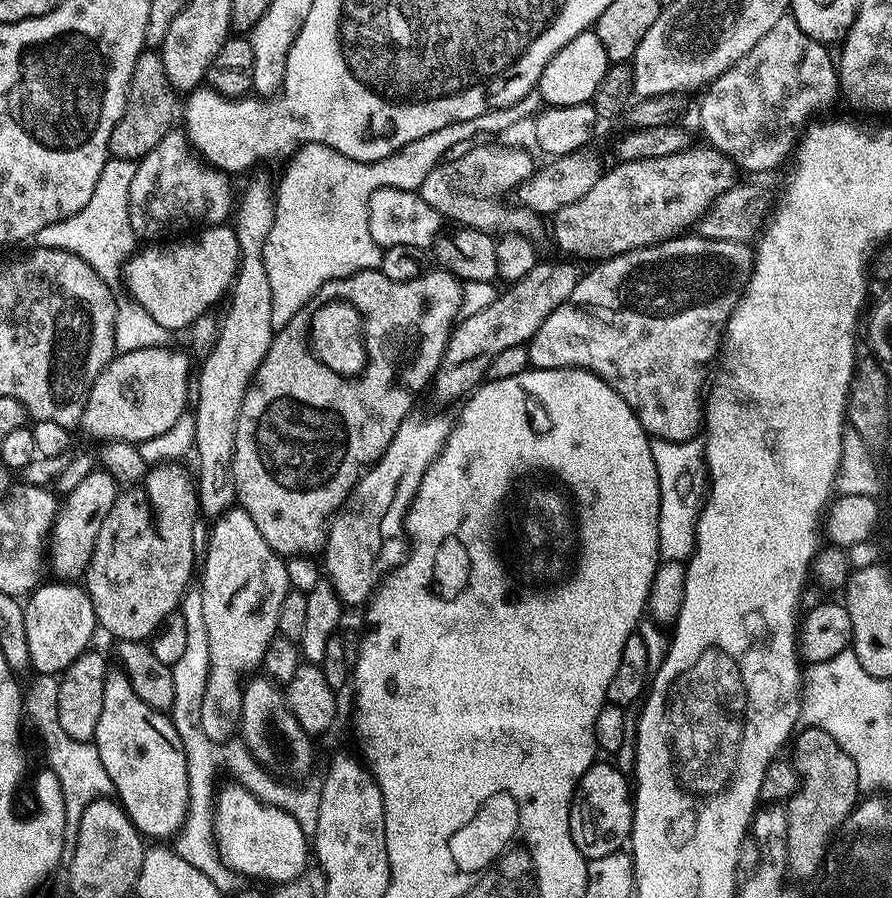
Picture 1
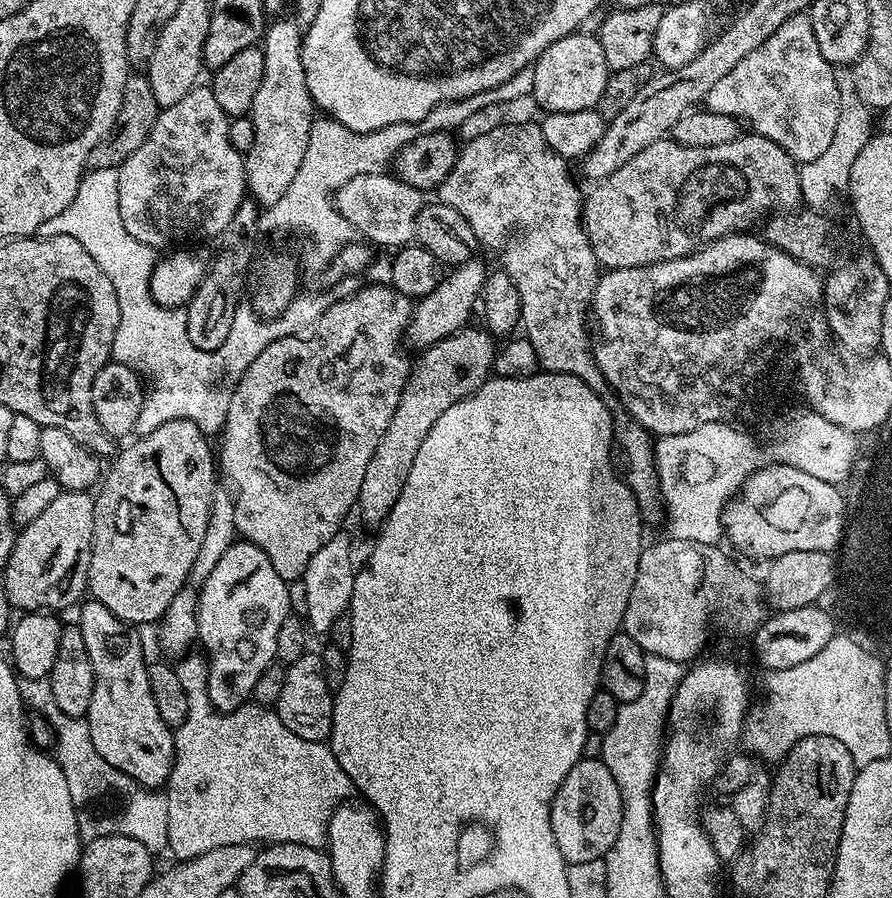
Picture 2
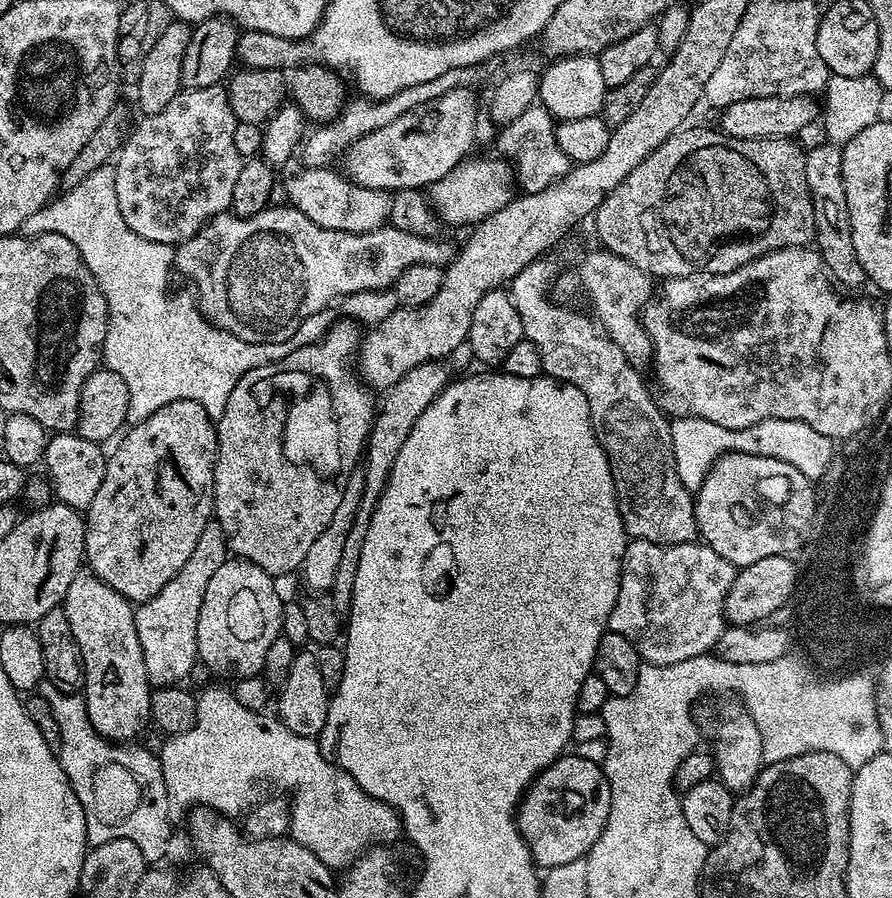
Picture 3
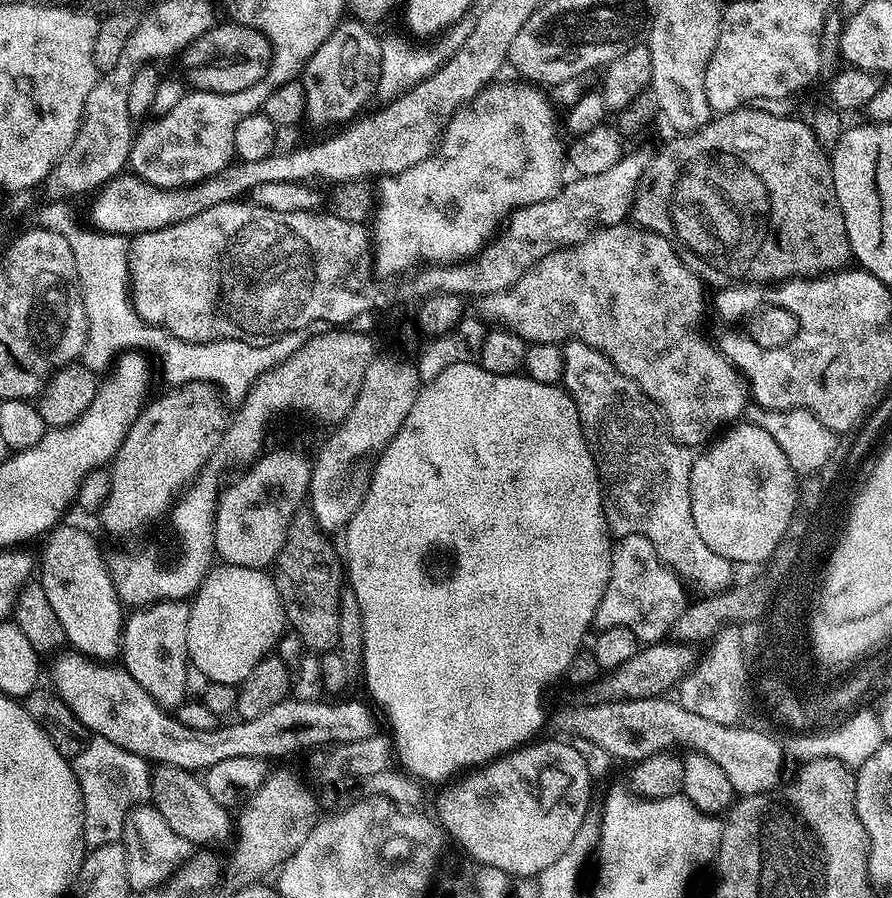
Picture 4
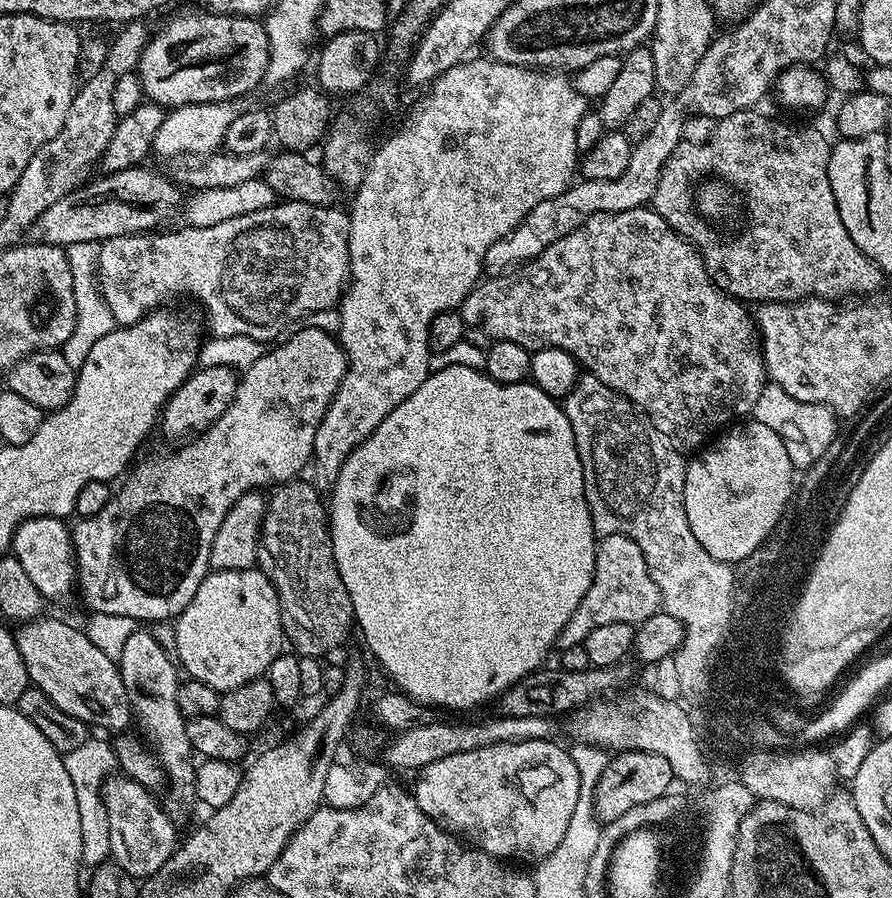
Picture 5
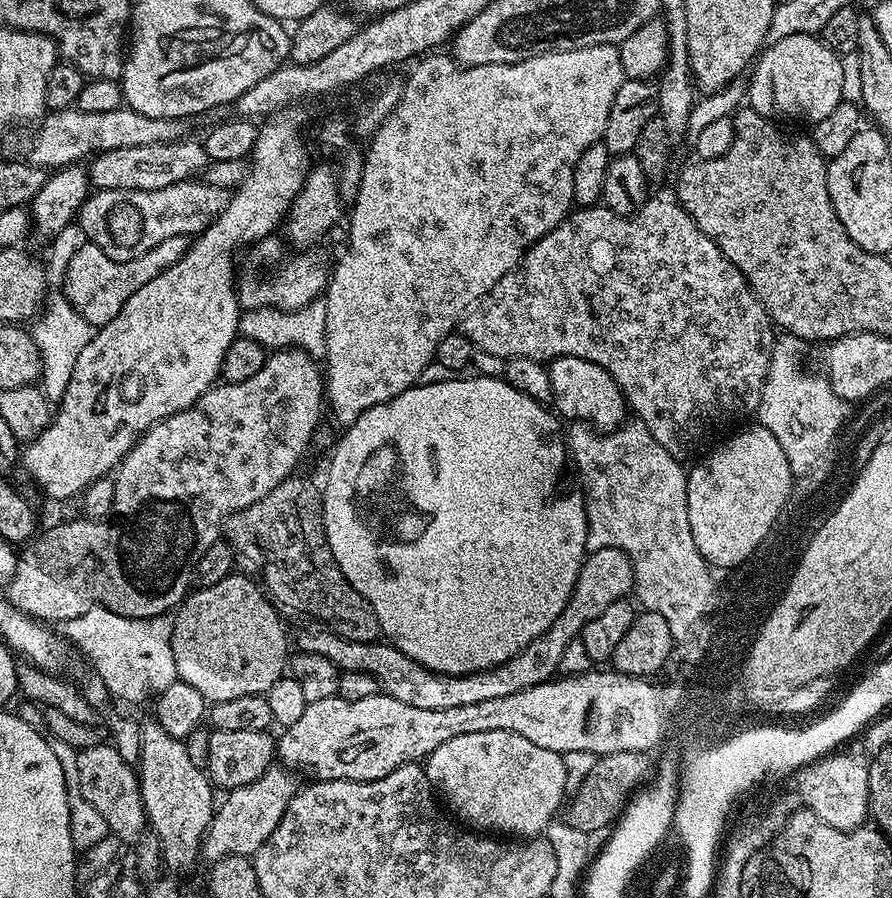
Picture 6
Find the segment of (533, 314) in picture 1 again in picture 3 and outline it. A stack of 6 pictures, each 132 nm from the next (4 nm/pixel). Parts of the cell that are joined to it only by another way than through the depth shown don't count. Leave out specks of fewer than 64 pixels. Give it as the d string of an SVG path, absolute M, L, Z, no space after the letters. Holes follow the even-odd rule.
M428 360L422 366L414 366L410 374L398 378L398 382L394 382L394 386L383 393L384 401L381 404L379 401L362 462L364 474L362 498L356 511L356 517L352 519L350 534L346 534L346 547L342 550L338 574L334 576L330 589L330 603L337 613L347 613L352 607L354 574L358 574L358 558L362 554L362 542L366 542L366 530L370 526L370 518L374 514L378 498L384 493L394 460L398 458L398 452L402 450L402 442L410 438L410 430L414 430L414 422L422 416L422 410L426 410L426 406L430 406L430 402L434 402L434 398L438 398L440 391L450 383L446 365L447 363L439 360Z

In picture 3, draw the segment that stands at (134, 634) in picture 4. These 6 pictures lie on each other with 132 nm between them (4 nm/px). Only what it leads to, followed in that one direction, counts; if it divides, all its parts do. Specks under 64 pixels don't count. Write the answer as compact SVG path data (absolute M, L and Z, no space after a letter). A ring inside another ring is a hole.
M210 522L198 538L186 566L154 594L145 604L135 609L134 626L138 630L138 642L142 642L142 662L146 662L148 683L158 688L171 688L184 682L198 664L198 614L202 614L202 602L206 598L206 586L210 578L230 558L219 524Z

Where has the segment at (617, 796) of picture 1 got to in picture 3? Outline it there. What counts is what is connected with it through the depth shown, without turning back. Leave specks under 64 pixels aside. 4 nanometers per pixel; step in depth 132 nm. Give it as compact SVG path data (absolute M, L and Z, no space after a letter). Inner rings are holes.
M565 754L548 768L543 768L516 814L516 824L528 844L532 859L541 869L583 860L598 842L610 814L610 786L599 764L575 754Z

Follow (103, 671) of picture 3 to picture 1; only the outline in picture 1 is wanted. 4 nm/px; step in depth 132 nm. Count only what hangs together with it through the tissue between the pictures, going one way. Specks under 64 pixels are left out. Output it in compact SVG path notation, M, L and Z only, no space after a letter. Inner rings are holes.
M110 670L106 674L106 684L102 686L102 718L98 718L98 730L94 737L98 758L110 774L112 791L132 824L145 838L151 836L175 837L184 824L184 815L188 812L188 771L186 770L186 750L178 730L174 730L171 715L154 710L134 694L134 686L123 670Z

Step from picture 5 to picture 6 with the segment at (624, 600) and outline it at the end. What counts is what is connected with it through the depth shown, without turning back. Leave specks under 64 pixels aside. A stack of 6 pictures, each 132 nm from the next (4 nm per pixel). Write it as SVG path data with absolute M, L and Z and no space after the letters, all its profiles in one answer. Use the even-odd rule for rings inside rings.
M603 548L597 552L588 552L584 558L584 565L580 567L578 578L574 582L574 590L570 594L562 614L558 614L558 618L554 618L554 622L550 622L550 626L545 632L538 634L538 638L534 638L534 642L530 642L530 646L526 646L521 652L514 654L514 658L510 658L493 668L483 668L470 674L455 676L454 674L432 672L426 666L414 662L414 658L402 654L402 650L398 650L393 644L377 642L376 640L354 642L342 638L337 632L333 632L331 628L321 626L316 622L309 623L309 628L302 629L297 636L294 636L294 644L295 647L297 644L297 649L300 652L313 652L322 658L326 658L341 672L370 674L380 683L380 692L383 695L398 698L398 702L406 702L406 706L418 706L421 710L446 710L453 706L471 706L474 702L486 702L490 698L503 698L505 694L518 694L518 690L530 690L530 686L538 686L542 682L553 679L560 670L562 650L566 650L569 642L579 637L580 631L586 626L586 622L594 622L594 618L598 618L598 614L602 614L602 610L606 610L606 606L625 599L632 591L632 563L630 558L626 558L626 554L622 550Z

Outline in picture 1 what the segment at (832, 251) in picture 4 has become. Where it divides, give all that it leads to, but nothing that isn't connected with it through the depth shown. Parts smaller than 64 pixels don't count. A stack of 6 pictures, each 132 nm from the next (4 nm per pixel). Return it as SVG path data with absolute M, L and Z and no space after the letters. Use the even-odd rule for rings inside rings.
M711 146L688 147L685 152L666 154L666 158L646 158L645 160L625 160L617 163L617 168L605 171L594 182L587 194L582 194L578 202L562 206L551 217L552 234L564 252L572 256L585 256L588 262L611 260L623 252L648 248L652 244L661 244L663 240L673 240L677 234L684 234L708 213L708 207L726 190L738 182L736 163L726 154Z

